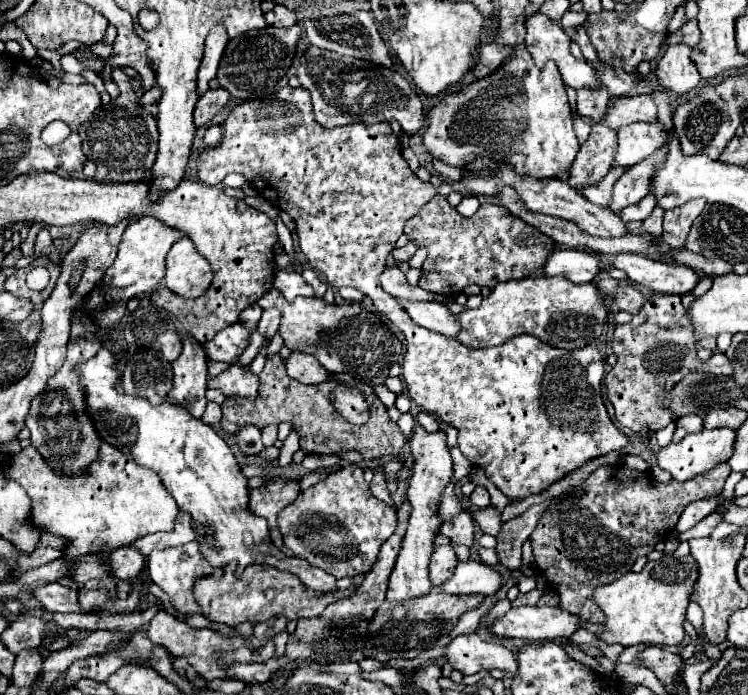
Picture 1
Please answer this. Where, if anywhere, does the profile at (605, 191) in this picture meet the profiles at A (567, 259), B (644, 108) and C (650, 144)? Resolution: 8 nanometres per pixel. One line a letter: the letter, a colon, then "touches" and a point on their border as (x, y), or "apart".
A: apart
B: apart
C: touches (619, 166)

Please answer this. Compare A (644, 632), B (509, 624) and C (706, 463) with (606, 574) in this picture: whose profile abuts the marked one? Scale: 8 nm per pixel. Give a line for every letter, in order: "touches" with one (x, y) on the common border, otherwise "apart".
A: touches (602, 585)
B: touches (572, 612)
C: touches (700, 474)

